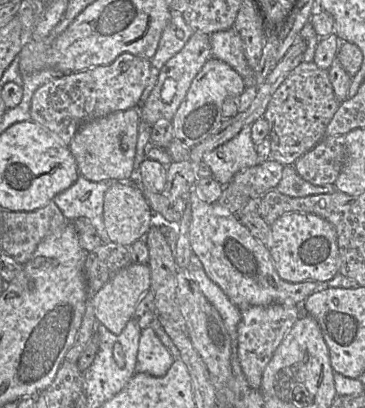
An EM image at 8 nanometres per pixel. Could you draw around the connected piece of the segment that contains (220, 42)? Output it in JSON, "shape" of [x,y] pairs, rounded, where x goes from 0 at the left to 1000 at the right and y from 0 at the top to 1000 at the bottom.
{"shape":[[[630,69],[575,86],[578,135],[647,172],[677,208],[699,206],[699,184],[682,164],[668,132],[668,108],[644,74]]]}

